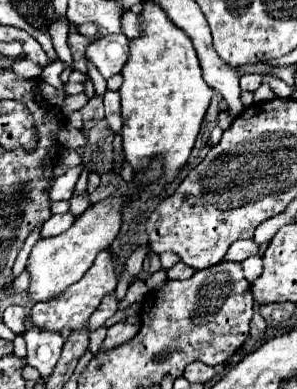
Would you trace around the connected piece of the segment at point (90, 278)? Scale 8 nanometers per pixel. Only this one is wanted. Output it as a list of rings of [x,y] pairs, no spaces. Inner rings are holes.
[[[95,259],[91,269],[75,285],[71,285],[67,289],[67,293],[61,293],[55,301],[33,305],[33,309],[29,313],[29,321],[31,321],[31,325],[35,325],[43,331],[53,331],[53,333],[59,333],[63,329],[75,331],[87,323],[89,315],[99,307],[101,299],[115,291],[115,285],[117,285],[117,277],[115,277],[115,271],[111,269],[111,259]]]

